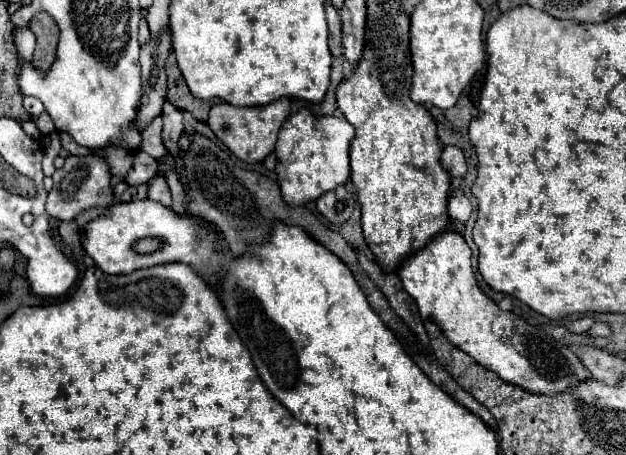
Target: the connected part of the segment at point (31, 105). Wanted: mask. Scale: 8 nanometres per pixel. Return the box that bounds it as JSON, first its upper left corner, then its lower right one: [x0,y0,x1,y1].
[24,97,44,117]

